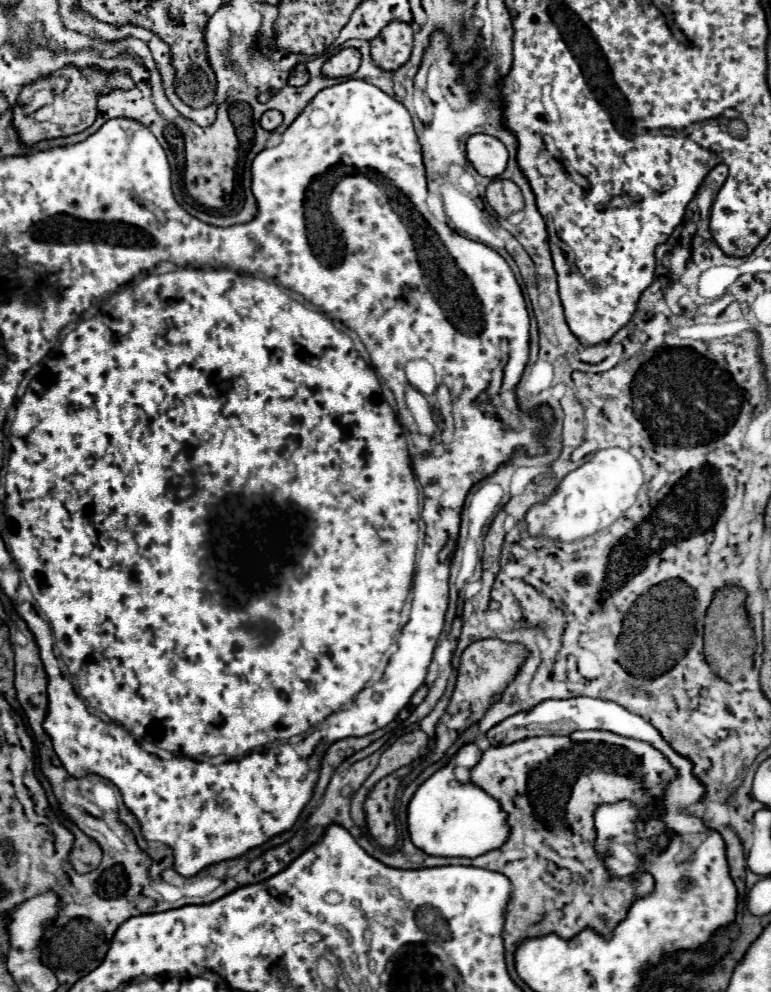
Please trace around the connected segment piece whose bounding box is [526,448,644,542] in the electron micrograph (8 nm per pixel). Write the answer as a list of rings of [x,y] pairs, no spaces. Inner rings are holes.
[[[608,448],[606,454],[594,454],[590,468],[582,466],[582,472],[568,474],[558,490],[544,504],[536,504],[528,516],[528,532],[532,536],[548,536],[564,542],[572,542],[590,536],[602,528],[608,528],[614,520],[634,504],[636,494],[644,482],[640,462],[622,448]]]

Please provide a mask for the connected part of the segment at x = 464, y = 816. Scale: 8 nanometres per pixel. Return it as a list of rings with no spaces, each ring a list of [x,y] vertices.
[[[466,744],[452,758],[452,762],[430,776],[414,794],[408,804],[408,830],[412,842],[432,856],[464,856],[476,858],[490,850],[500,848],[508,840],[508,814],[500,802],[476,786],[458,782],[454,768],[462,765],[473,768],[482,758],[482,744]]]

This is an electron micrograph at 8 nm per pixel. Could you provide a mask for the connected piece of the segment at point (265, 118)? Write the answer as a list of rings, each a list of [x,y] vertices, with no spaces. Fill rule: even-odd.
[[[268,110],[268,112],[262,114],[260,124],[262,124],[262,128],[266,128],[266,130],[272,132],[272,130],[276,130],[282,124],[282,114],[276,112],[276,110]]]

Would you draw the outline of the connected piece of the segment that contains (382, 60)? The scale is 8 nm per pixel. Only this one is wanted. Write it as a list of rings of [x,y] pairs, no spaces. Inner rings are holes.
[[[404,22],[388,24],[378,38],[370,42],[372,60],[382,70],[396,70],[404,66],[412,52],[412,28]]]

